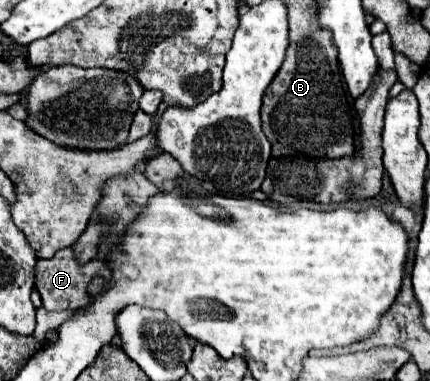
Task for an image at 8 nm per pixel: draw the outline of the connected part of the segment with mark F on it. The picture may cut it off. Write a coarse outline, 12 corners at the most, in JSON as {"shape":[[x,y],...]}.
{"shape":[[74,251],[36,263],[44,309],[88,305],[94,275],[110,279],[100,259],[76,263]]}

